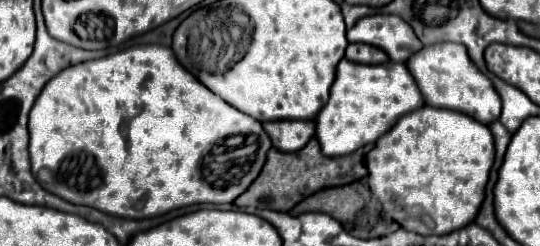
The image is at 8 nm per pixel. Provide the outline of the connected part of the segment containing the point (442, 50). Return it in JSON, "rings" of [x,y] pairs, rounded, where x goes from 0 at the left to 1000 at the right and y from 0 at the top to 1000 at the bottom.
{"rings":[[[820,171],[809,187],[787,187],[780,211],[772,211],[757,252],[754,276],[769,309],[791,431],[809,431],[809,439],[835,439],[850,447],[894,504],[909,504],[924,480],[928,463],[928,390],[917,374],[909,325],[887,293],[861,187]]]}

